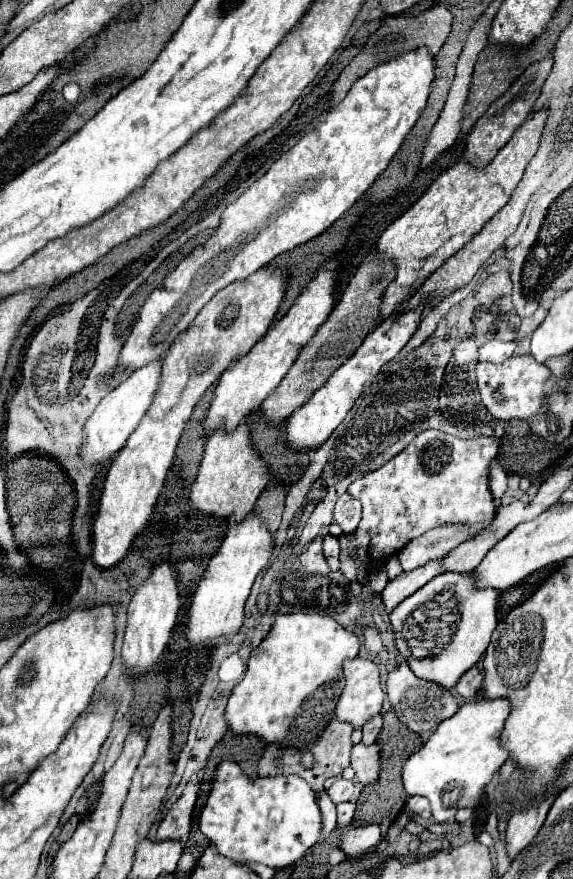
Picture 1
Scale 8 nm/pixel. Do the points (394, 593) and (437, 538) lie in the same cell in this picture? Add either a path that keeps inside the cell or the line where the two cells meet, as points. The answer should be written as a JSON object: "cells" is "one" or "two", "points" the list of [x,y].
{"cells":"two","points":[[403,570],[407,572],[413,571],[414,569],[421,567],[423,564],[429,563],[430,561],[437,559],[438,557],[445,556]]}

